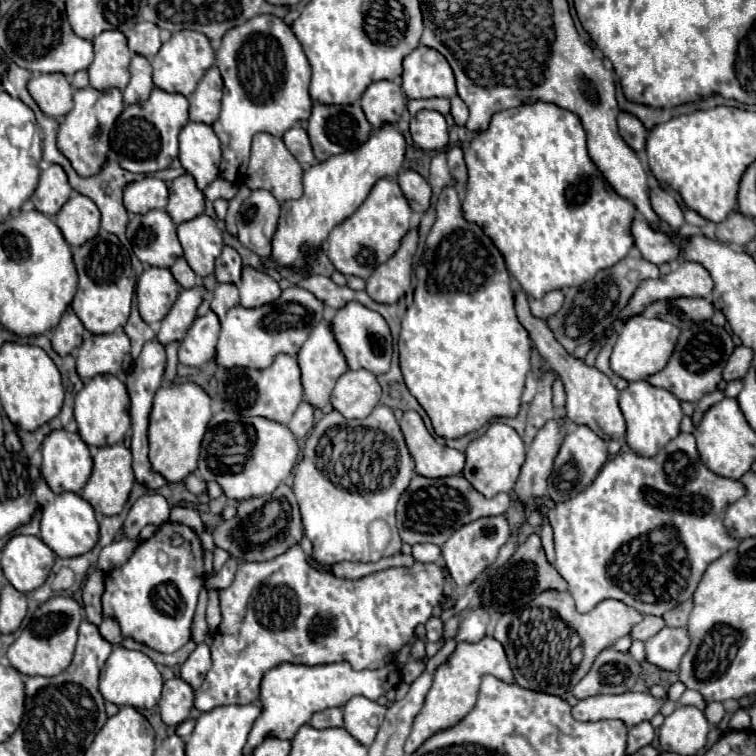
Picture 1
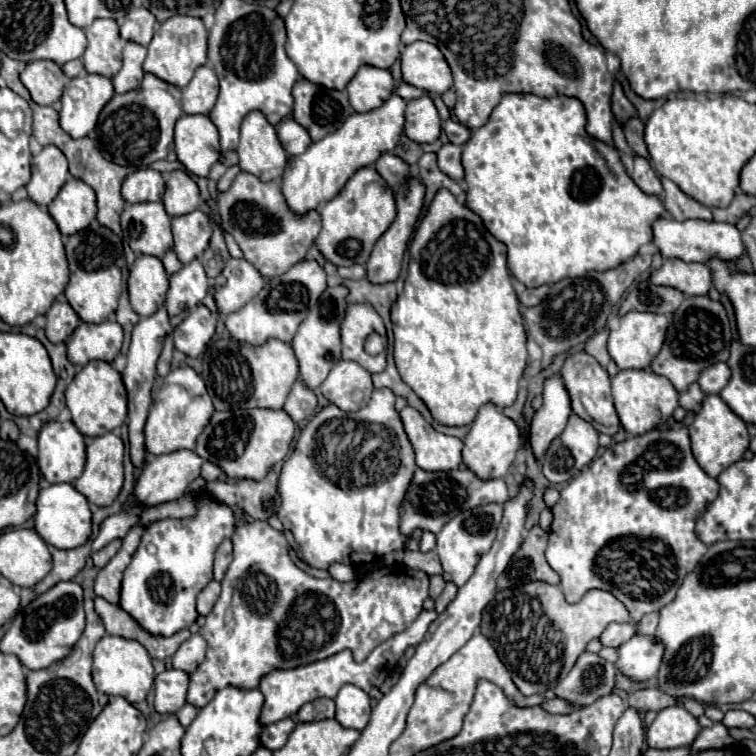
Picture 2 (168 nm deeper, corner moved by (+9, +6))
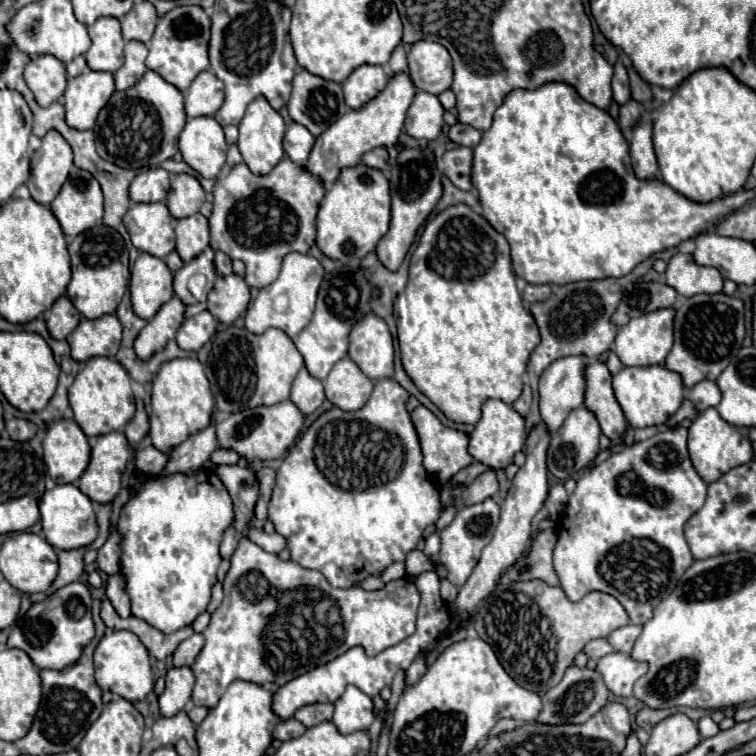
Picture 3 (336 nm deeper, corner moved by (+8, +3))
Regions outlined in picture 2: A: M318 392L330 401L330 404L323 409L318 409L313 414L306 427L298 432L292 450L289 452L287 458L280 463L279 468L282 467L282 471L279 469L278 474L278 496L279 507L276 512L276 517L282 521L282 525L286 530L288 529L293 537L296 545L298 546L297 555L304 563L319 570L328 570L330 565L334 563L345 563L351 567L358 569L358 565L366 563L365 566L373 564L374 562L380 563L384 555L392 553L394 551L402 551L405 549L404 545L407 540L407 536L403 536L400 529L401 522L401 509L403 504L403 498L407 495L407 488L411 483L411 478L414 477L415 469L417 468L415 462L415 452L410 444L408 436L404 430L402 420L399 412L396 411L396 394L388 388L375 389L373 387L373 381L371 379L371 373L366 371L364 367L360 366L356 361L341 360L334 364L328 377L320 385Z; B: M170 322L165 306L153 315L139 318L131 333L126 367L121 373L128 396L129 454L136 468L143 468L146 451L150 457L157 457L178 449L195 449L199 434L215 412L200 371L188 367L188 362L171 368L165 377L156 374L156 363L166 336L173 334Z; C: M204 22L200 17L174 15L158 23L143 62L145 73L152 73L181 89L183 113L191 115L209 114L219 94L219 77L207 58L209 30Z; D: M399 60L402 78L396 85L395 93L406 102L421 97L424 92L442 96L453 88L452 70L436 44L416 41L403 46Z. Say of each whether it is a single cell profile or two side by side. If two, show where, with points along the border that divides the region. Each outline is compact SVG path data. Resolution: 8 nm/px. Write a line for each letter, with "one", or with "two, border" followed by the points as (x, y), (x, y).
A: two, border (374, 387), (369, 400), (356, 410), (346, 411), (335, 404), (330, 404)
B: two, border (156, 375), (151, 384), (151, 402), (143, 427), (144, 448), (146, 450)
C: two, border (207, 62), (202, 64), (193, 73), (181, 90)
D: two, border (402, 77), (405, 82), (425, 91)

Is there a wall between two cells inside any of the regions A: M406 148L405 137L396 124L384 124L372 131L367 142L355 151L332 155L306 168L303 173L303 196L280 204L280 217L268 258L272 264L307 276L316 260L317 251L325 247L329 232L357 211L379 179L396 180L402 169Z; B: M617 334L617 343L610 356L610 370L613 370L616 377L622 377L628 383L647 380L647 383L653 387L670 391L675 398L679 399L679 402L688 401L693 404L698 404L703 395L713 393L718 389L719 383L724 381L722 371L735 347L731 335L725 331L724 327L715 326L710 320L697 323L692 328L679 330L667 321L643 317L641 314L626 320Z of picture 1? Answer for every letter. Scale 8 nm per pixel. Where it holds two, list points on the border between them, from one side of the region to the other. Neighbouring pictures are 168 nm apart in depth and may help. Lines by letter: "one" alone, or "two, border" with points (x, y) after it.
A: one
B: two, border (680, 330), (666, 365), (661, 370), (649, 375), (646, 379)

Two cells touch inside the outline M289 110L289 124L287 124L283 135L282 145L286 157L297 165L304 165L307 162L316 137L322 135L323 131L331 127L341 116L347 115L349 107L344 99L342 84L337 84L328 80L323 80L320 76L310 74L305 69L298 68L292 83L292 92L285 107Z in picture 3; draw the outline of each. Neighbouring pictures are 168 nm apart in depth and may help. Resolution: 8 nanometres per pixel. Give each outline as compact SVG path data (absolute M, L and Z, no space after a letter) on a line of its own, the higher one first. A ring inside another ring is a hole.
M298 68L293 78L291 96L285 110L286 112L289 110L289 116L291 116L289 120L305 126L313 137L319 137L323 131L331 127L331 124L334 124L341 116L347 115L347 112L352 109L344 99L342 84L323 80L320 76Z
M294 121L289 122L282 141L286 157L297 165L306 164L315 140L316 137L305 126Z

